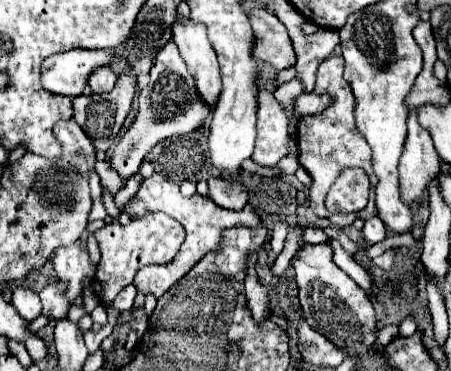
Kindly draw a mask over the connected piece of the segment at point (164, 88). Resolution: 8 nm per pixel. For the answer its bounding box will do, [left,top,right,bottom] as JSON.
[111,42,213,180]

